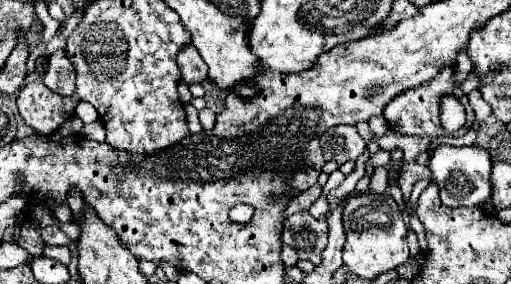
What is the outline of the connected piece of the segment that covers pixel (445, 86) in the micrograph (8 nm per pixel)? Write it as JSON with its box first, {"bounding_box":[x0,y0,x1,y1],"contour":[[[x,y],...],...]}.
{"bounding_box":[383,65,475,141],"contour":[[[457,65],[445,67],[445,71],[441,71],[441,75],[437,75],[437,79],[431,79],[429,83],[423,83],[421,87],[415,87],[413,91],[403,91],[401,95],[395,95],[395,97],[387,103],[387,107],[385,107],[385,111],[383,111],[385,119],[389,121],[391,131],[401,133],[401,135],[429,135],[431,141],[435,141],[435,139],[447,135],[445,129],[443,129],[441,123],[439,123],[439,97],[441,97],[443,93],[453,93],[453,95],[465,105],[465,109],[467,109],[467,123],[465,123],[465,125],[467,125],[467,131],[469,131],[469,127],[471,127],[473,121],[475,121],[475,111],[469,107],[469,99],[467,99],[467,95],[461,91],[461,83],[455,81],[455,71],[457,71]]]}

